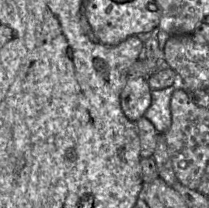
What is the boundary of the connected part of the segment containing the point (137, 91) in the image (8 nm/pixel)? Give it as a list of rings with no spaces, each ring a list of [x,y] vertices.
[[[130,76],[121,93],[121,108],[125,116],[136,122],[151,105],[151,88],[147,78],[140,76]]]

